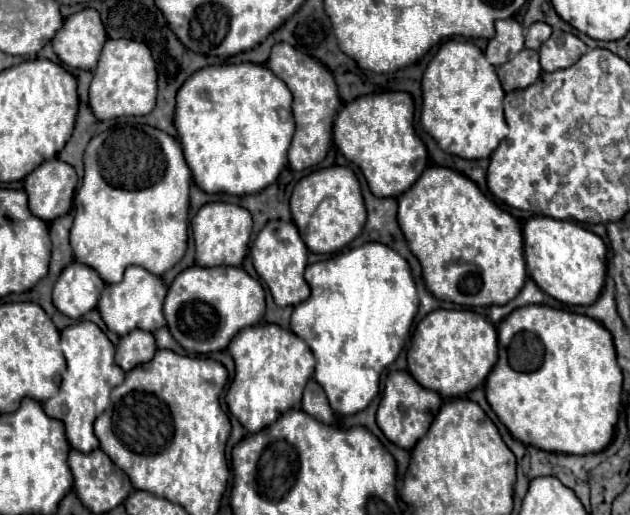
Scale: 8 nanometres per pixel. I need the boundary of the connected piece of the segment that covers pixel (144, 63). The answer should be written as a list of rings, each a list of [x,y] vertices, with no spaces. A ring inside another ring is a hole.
[[[117,38],[107,40],[93,82],[89,88],[89,106],[99,120],[109,120],[117,116],[141,116],[149,114],[155,106],[157,96],[157,64],[151,50],[143,42]]]

